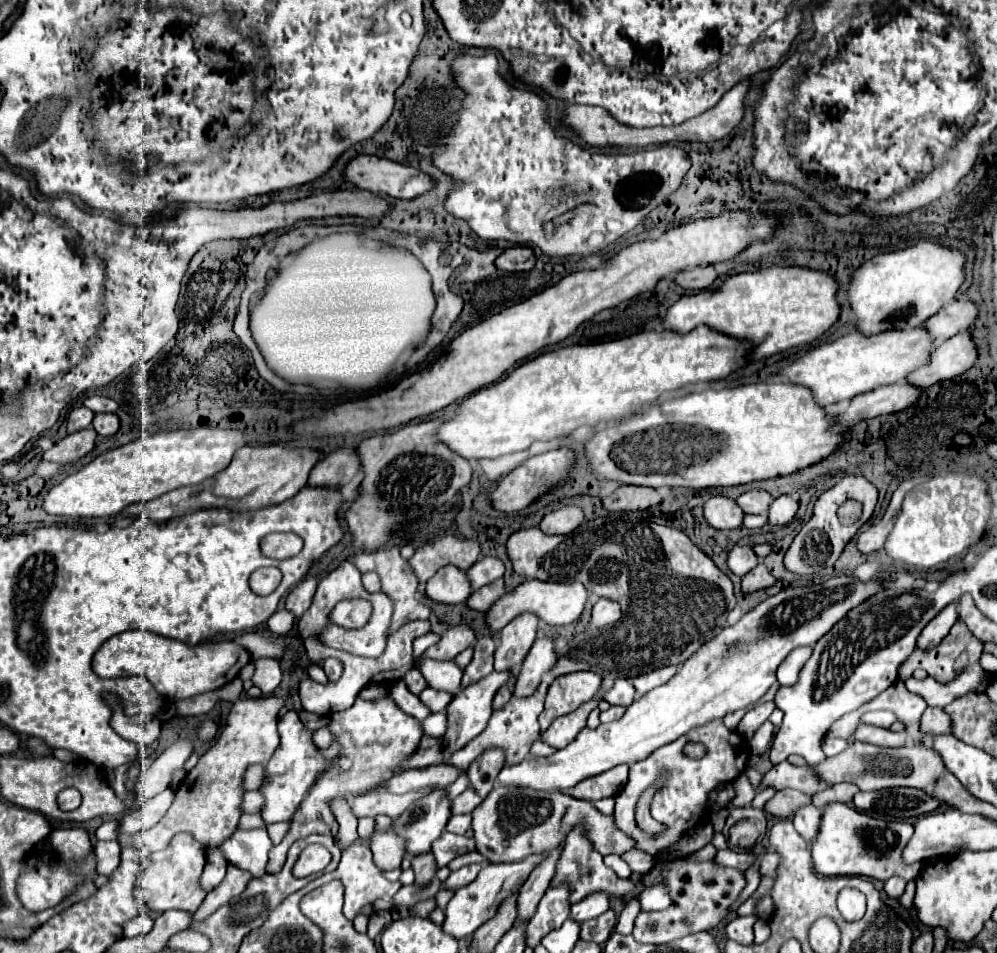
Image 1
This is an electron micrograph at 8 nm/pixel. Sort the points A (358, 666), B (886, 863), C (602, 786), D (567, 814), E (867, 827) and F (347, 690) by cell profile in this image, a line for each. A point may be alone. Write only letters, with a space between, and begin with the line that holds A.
A F
B E
C
D

